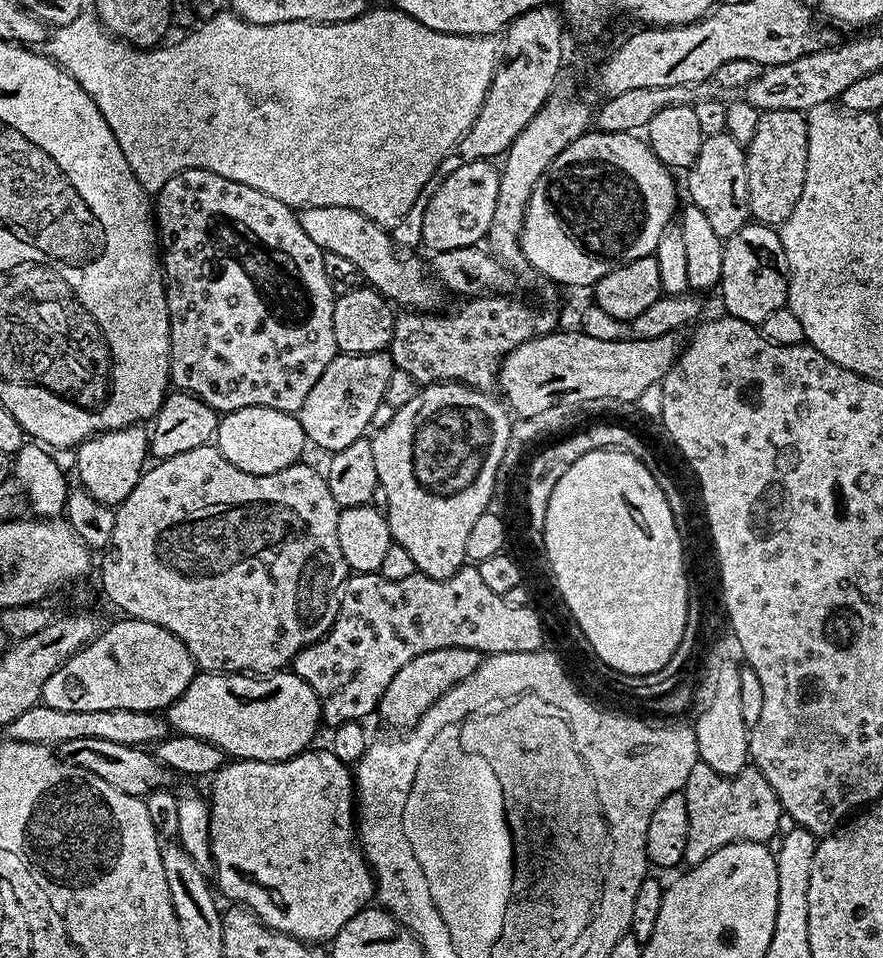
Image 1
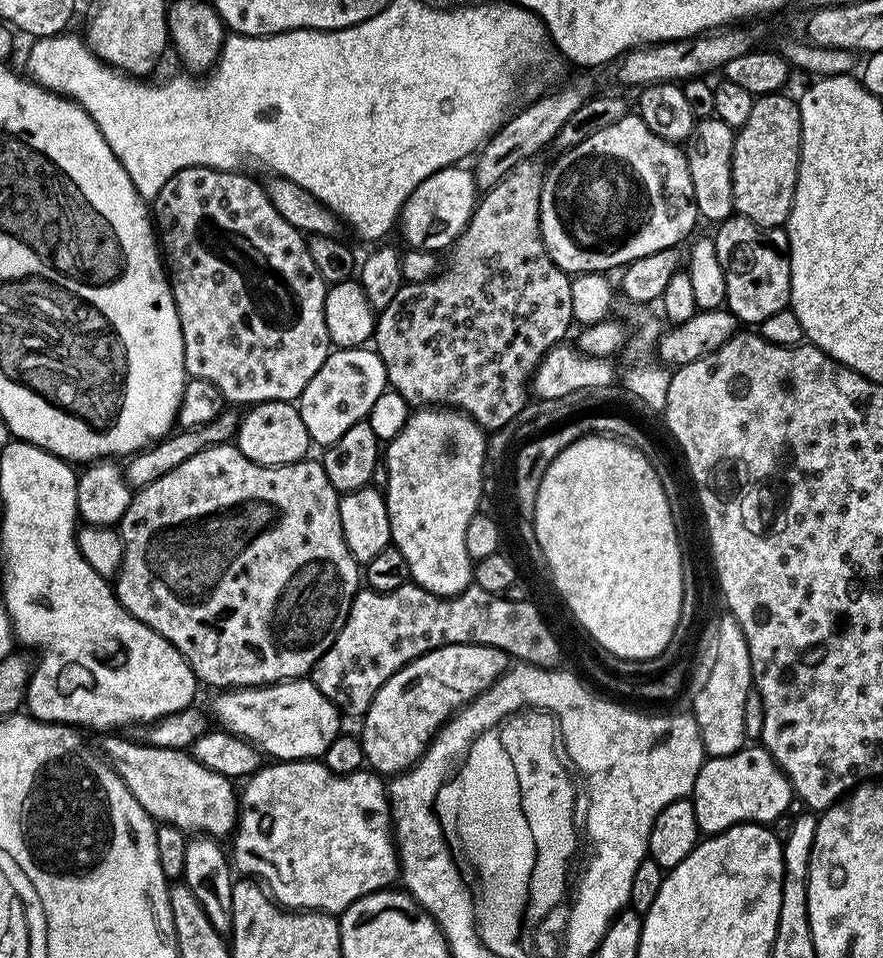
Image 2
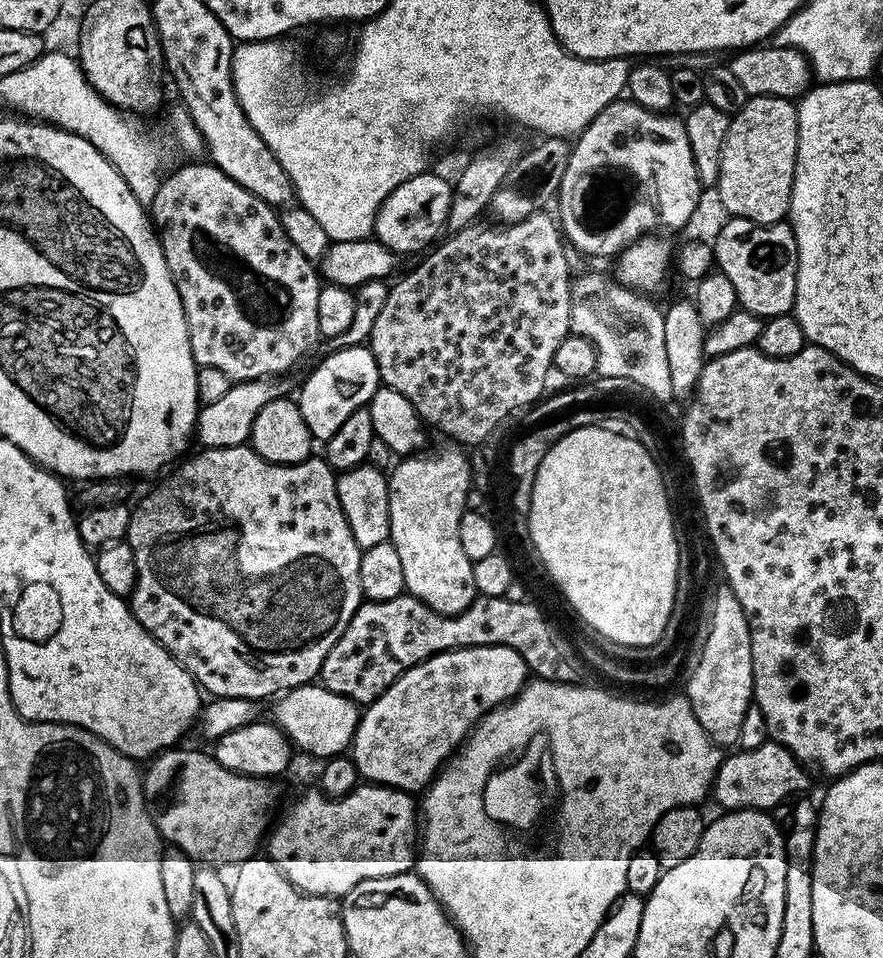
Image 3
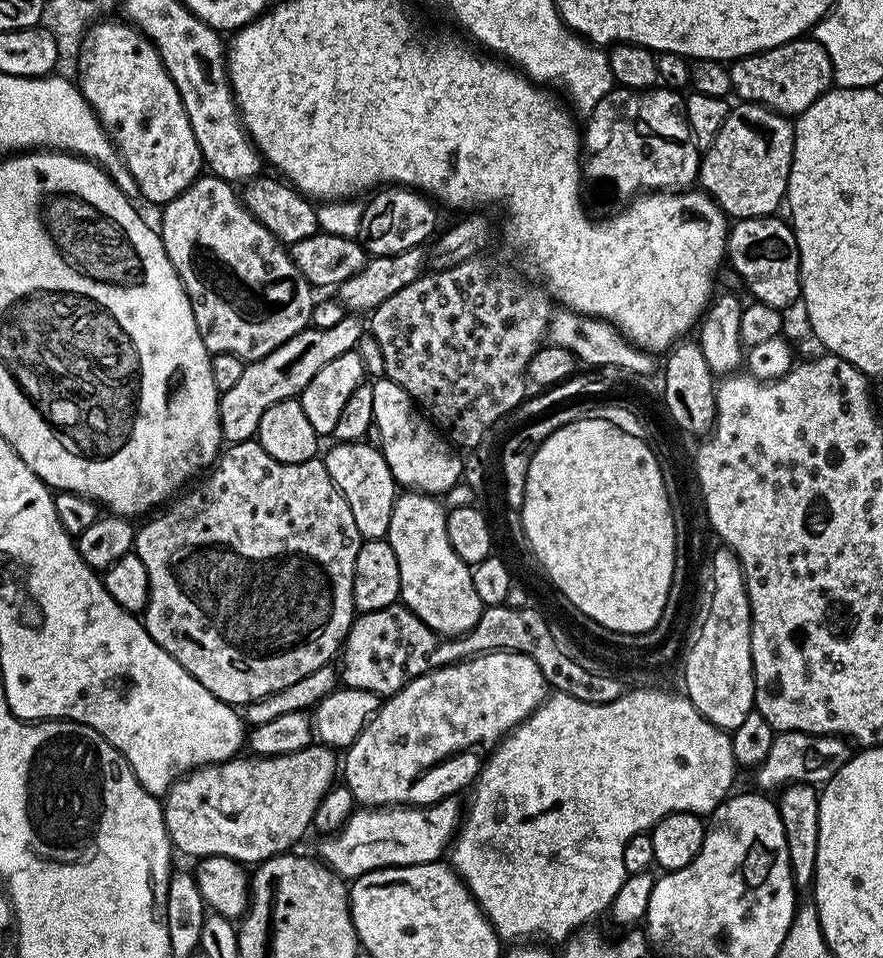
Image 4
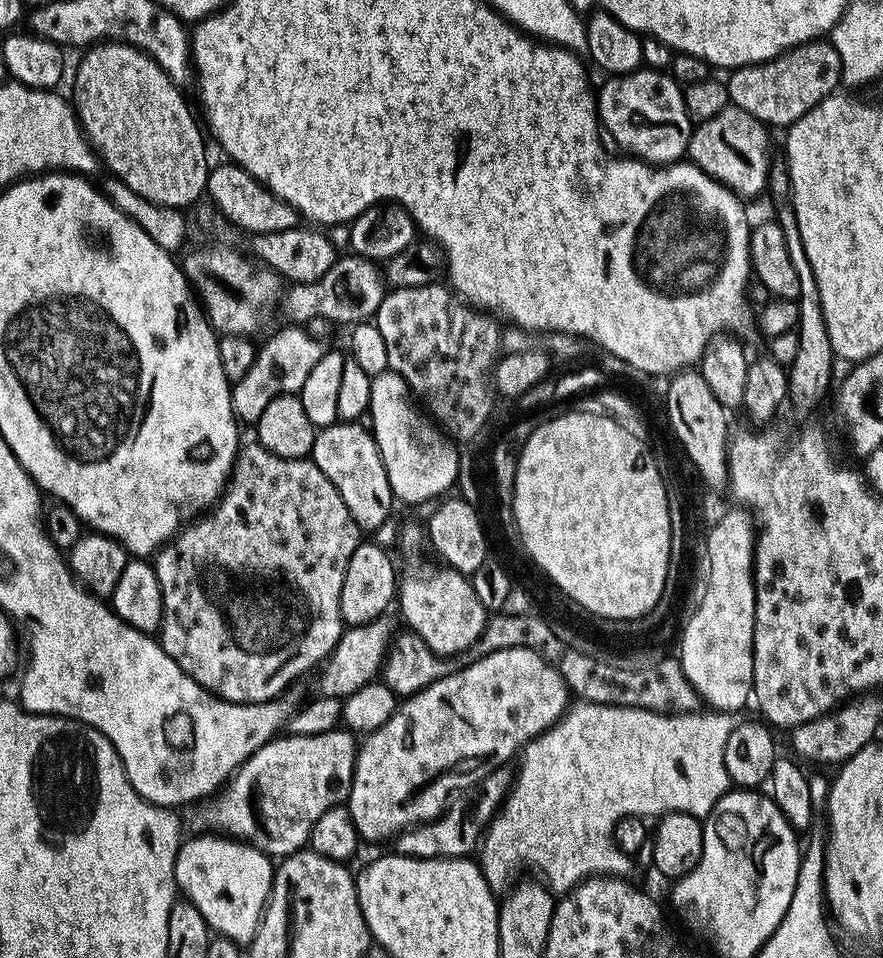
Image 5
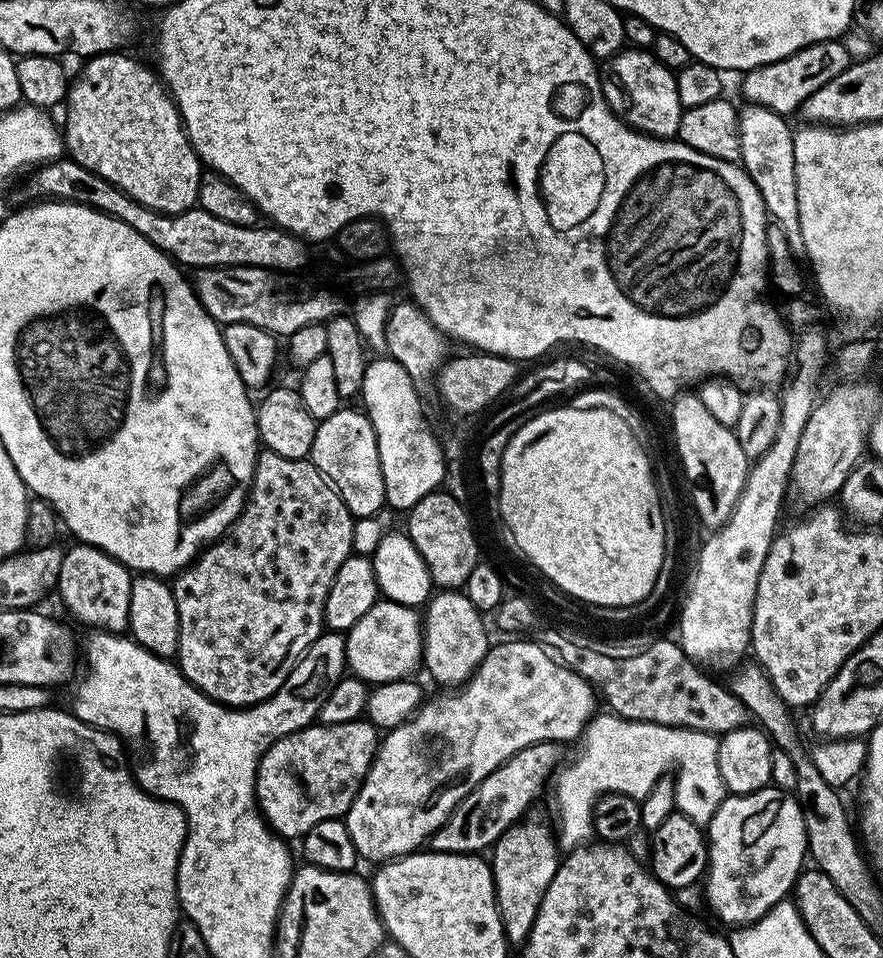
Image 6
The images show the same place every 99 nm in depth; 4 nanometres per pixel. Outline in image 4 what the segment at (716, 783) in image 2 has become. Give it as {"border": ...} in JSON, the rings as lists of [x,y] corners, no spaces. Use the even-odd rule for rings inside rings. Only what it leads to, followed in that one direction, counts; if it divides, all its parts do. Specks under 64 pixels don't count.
{"border":[[[776,732],[772,737],[772,745],[770,746],[770,754],[766,754],[766,758],[755,769],[756,776],[755,787],[760,790],[768,790],[764,788],[783,789],[790,784],[810,784],[813,786],[823,786],[830,778],[834,778],[834,774],[838,774],[838,770],[842,770],[842,766],[847,762],[850,755],[849,741],[839,736],[811,736],[805,732]]]}

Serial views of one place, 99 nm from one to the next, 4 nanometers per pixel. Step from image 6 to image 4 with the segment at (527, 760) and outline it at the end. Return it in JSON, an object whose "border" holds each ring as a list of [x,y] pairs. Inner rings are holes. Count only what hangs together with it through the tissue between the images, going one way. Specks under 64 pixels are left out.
{"border":[[[459,799],[440,800],[437,804],[423,806],[364,806],[353,811],[352,816],[340,827],[340,831],[329,835],[320,844],[319,859],[342,878],[355,878],[379,868],[418,866],[434,864],[449,851],[462,823],[462,804]]]}

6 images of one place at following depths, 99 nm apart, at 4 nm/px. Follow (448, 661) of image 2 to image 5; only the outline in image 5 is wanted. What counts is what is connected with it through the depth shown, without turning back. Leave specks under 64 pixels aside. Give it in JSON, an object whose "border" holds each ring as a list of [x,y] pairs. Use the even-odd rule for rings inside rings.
{"border":[[[515,648],[514,650],[502,650],[489,656],[483,656],[482,659],[474,661],[470,666],[466,666],[457,672],[451,672],[446,678],[426,686],[418,694],[401,699],[396,705],[396,713],[387,720],[378,730],[367,733],[363,737],[356,754],[356,765],[354,766],[354,778],[352,779],[352,788],[348,791],[346,807],[352,815],[352,821],[356,827],[357,833],[368,840],[384,840],[387,836],[395,837],[397,834],[413,827],[419,826],[427,821],[435,820],[437,816],[443,813],[450,798],[465,790],[473,787],[486,774],[490,774],[495,768],[505,767],[508,759],[515,757],[521,751],[525,744],[529,744],[535,736],[540,736],[547,728],[552,727],[570,707],[570,693],[566,682],[558,674],[558,670],[553,664],[547,664],[542,657],[534,654],[534,650],[525,648]]]}

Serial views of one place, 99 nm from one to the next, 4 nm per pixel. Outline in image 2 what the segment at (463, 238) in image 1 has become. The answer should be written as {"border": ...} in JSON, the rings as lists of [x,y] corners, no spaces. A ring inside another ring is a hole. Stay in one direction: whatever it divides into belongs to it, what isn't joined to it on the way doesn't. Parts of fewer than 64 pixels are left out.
{"border":[[[464,166],[443,168],[430,178],[426,178],[406,198],[400,211],[398,232],[404,235],[409,249],[417,252],[443,253],[442,250],[451,249],[458,237],[464,233],[464,228],[470,222],[472,211],[478,203],[478,189],[473,173]]]}

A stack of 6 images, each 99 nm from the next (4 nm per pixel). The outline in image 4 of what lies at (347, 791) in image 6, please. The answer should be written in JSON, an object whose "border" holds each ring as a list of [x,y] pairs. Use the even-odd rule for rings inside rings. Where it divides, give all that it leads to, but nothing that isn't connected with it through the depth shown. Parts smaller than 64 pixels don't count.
{"border":[[[319,742],[294,754],[240,759],[233,758],[220,764],[194,768],[188,775],[175,780],[164,793],[164,825],[177,853],[185,852],[188,856],[196,856],[195,858],[225,856],[240,861],[244,866],[256,866],[272,856],[287,853],[291,849],[288,847],[298,843],[303,838],[304,831],[313,827],[312,819],[318,810],[318,802],[322,802],[324,795],[338,780],[337,753]]]}

